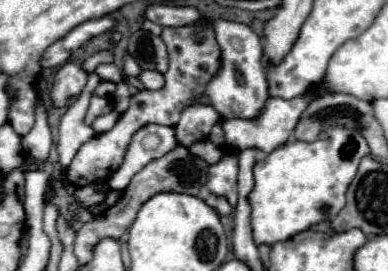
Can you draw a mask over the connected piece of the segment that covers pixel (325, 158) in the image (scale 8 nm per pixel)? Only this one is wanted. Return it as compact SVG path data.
M335 127L315 143L287 143L271 151L263 161L257 161L253 167L255 187L249 193L255 243L275 245L319 221L331 221L345 207L345 191L365 155L369 155L369 147L359 131Z

